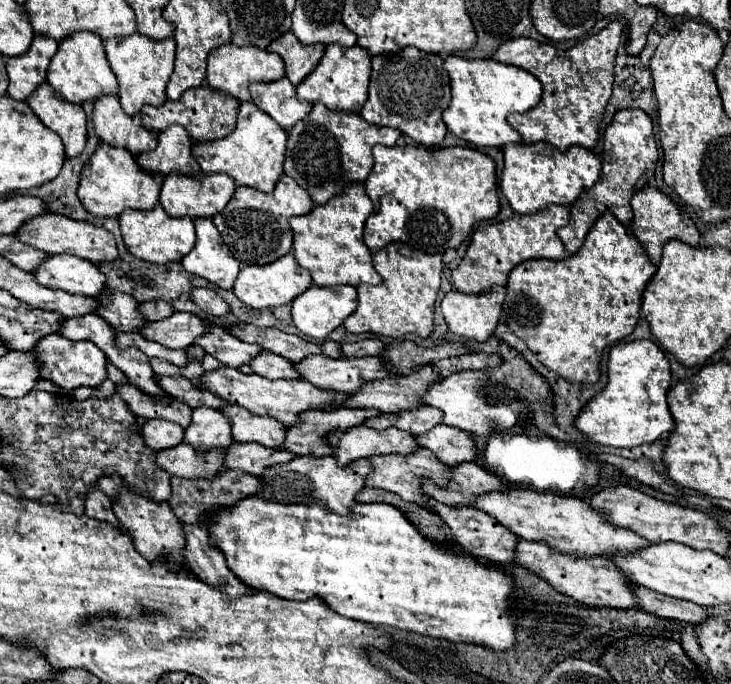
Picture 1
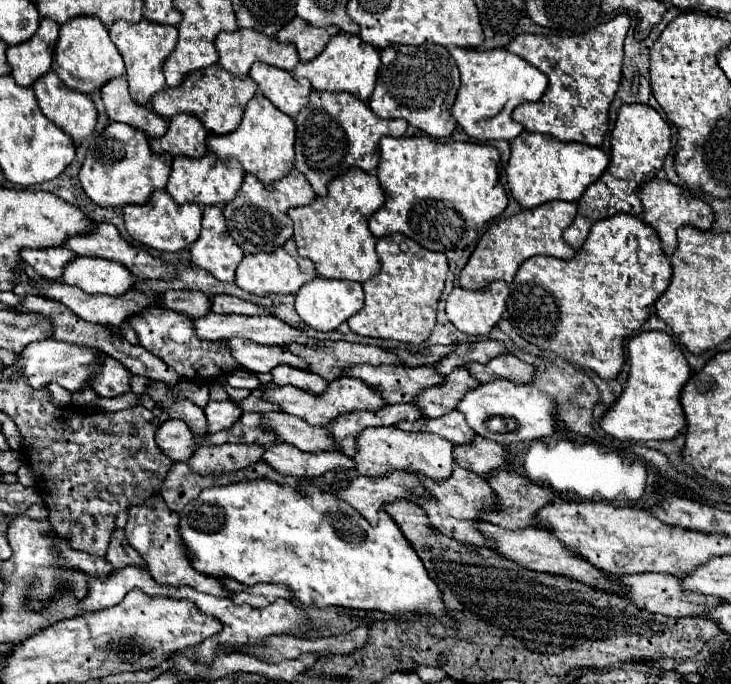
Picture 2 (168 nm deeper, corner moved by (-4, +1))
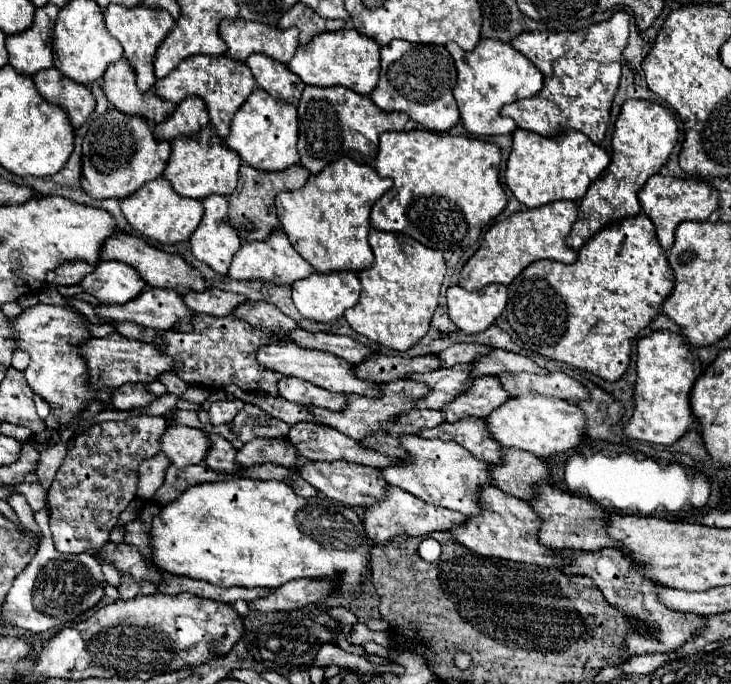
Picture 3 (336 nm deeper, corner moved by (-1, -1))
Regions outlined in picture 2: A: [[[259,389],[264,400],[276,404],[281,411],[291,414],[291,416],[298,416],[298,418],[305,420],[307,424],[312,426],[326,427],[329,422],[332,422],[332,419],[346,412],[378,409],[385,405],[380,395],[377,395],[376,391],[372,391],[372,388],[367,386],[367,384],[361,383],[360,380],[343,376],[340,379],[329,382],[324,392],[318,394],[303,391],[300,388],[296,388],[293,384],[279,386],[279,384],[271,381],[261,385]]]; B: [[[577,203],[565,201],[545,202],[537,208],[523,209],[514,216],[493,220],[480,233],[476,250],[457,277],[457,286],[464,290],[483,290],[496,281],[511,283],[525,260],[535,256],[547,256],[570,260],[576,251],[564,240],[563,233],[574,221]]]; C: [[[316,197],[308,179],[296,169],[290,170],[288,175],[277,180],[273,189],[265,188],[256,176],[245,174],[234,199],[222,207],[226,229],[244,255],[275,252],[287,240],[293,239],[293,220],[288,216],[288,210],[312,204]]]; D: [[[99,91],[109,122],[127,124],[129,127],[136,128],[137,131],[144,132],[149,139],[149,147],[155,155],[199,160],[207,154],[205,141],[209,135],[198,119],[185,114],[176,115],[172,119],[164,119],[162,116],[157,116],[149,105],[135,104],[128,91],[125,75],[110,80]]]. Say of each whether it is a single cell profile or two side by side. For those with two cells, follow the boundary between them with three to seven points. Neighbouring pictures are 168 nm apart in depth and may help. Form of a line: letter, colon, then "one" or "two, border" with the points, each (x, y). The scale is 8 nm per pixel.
A: one
B: one
C: one
D: two, border (169, 119), (165, 132), (159, 137), (149, 139)

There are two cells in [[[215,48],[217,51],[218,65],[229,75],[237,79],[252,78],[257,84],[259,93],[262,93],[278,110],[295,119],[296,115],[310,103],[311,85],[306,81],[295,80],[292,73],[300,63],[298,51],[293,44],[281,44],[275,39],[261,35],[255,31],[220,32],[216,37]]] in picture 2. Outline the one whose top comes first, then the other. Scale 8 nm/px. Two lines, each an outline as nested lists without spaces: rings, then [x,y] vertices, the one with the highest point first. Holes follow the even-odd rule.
[[[237,29],[233,32],[220,32],[216,37],[215,48],[219,56],[217,63],[219,67],[229,72],[229,75],[236,76],[237,79],[247,79],[254,63],[268,64],[269,67],[285,70],[285,72],[293,72],[296,65],[300,63],[298,51],[293,44],[281,44],[255,31]]]
[[[254,63],[249,77],[257,84],[259,93],[292,119],[310,103],[310,94],[313,92],[311,85],[295,80],[291,72],[264,63]]]

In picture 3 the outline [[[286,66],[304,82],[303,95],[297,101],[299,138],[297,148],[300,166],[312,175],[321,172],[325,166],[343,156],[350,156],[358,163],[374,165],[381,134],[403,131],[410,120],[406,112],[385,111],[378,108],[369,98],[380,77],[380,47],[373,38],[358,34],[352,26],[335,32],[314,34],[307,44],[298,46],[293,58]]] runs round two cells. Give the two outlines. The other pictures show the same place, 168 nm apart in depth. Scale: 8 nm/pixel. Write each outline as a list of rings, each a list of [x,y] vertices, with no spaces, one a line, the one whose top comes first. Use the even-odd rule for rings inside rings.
[[[352,26],[335,32],[314,34],[307,44],[298,46],[286,66],[309,86],[345,86],[368,96],[377,86],[380,77],[380,47],[373,38],[358,34]]]
[[[305,85],[303,95],[297,101],[299,138],[297,148],[300,166],[312,175],[343,156],[350,156],[358,163],[374,165],[381,134],[403,131],[410,120],[406,112],[385,111],[378,108],[368,96],[345,86]]]

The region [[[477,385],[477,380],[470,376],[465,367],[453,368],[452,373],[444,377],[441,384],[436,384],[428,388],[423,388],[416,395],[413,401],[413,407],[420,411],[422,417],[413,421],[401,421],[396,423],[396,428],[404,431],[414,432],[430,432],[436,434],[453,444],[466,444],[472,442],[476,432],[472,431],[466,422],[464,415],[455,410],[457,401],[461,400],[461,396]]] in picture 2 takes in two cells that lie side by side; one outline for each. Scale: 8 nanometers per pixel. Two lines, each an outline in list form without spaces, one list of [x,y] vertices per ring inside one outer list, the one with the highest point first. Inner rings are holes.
[[[465,367],[453,368],[452,373],[445,376],[441,384],[421,389],[413,401],[413,407],[423,417],[440,418],[448,411],[455,410],[461,396],[476,385],[477,380],[470,376]]]
[[[456,410],[448,411],[440,418],[420,417],[418,420],[401,421],[396,428],[404,431],[430,432],[436,434],[453,444],[466,444],[472,442],[476,432],[472,431],[464,415]]]

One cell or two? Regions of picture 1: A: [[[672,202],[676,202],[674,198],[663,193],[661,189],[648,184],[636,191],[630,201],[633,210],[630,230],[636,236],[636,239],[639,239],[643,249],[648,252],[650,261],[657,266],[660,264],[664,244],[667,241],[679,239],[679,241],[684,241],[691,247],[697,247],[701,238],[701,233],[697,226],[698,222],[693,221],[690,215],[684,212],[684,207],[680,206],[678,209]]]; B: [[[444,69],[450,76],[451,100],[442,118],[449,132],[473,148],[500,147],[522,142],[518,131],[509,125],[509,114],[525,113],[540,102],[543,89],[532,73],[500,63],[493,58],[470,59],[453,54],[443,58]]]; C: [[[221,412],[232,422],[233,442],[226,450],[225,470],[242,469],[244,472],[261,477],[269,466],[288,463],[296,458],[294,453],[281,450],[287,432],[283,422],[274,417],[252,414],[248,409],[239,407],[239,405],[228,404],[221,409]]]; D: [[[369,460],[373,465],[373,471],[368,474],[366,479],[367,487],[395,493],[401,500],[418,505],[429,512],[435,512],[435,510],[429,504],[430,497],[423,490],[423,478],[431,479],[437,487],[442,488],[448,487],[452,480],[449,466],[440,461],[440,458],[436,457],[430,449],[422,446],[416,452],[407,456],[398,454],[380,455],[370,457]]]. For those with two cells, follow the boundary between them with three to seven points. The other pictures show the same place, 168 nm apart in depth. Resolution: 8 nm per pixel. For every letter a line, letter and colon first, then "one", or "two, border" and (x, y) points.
A: one
B: one
C: two, border (233, 442), (255, 441), (267, 448), (280, 449)
D: one

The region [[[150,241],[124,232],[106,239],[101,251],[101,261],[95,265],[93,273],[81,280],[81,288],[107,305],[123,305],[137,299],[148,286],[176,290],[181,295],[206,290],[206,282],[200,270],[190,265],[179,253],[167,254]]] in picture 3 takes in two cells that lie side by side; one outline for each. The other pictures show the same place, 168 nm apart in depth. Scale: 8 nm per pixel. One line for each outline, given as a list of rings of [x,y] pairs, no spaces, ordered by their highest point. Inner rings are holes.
[[[117,233],[116,236],[106,239],[101,251],[101,261],[117,260],[129,264],[151,287],[176,290],[181,295],[185,295],[187,292],[204,292],[206,290],[206,282],[200,270],[190,265],[179,253],[167,254],[167,252],[152,245],[150,241],[140,238],[138,235]]]
[[[117,260],[99,261],[95,265],[95,271],[85,276],[80,285],[85,290],[84,292],[107,305],[123,305],[130,300],[137,299],[143,289],[148,287],[135,268]]]

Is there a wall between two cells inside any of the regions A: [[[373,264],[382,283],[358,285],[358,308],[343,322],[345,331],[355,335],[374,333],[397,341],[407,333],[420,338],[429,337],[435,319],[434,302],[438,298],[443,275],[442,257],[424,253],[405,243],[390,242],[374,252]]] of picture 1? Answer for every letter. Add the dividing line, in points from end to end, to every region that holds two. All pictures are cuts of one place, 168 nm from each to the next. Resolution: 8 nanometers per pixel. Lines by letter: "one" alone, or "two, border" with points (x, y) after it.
A: one

